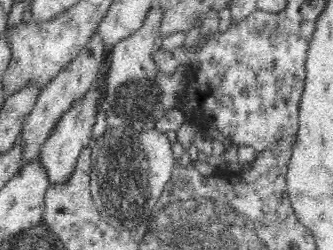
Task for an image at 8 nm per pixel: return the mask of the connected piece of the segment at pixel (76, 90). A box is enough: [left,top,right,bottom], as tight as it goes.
[19,32,107,164]

